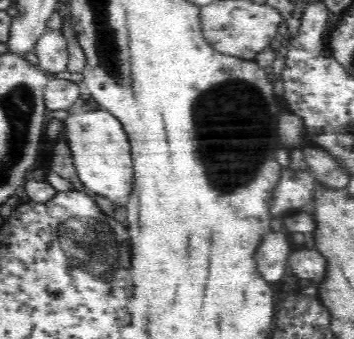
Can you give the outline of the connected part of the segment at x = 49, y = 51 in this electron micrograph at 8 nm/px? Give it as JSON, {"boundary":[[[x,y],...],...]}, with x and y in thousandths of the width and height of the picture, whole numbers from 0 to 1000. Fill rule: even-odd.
{"boundary":[[[130,88],[90,136],[110,195],[150,218],[189,206],[189,127],[169,88]]]}

